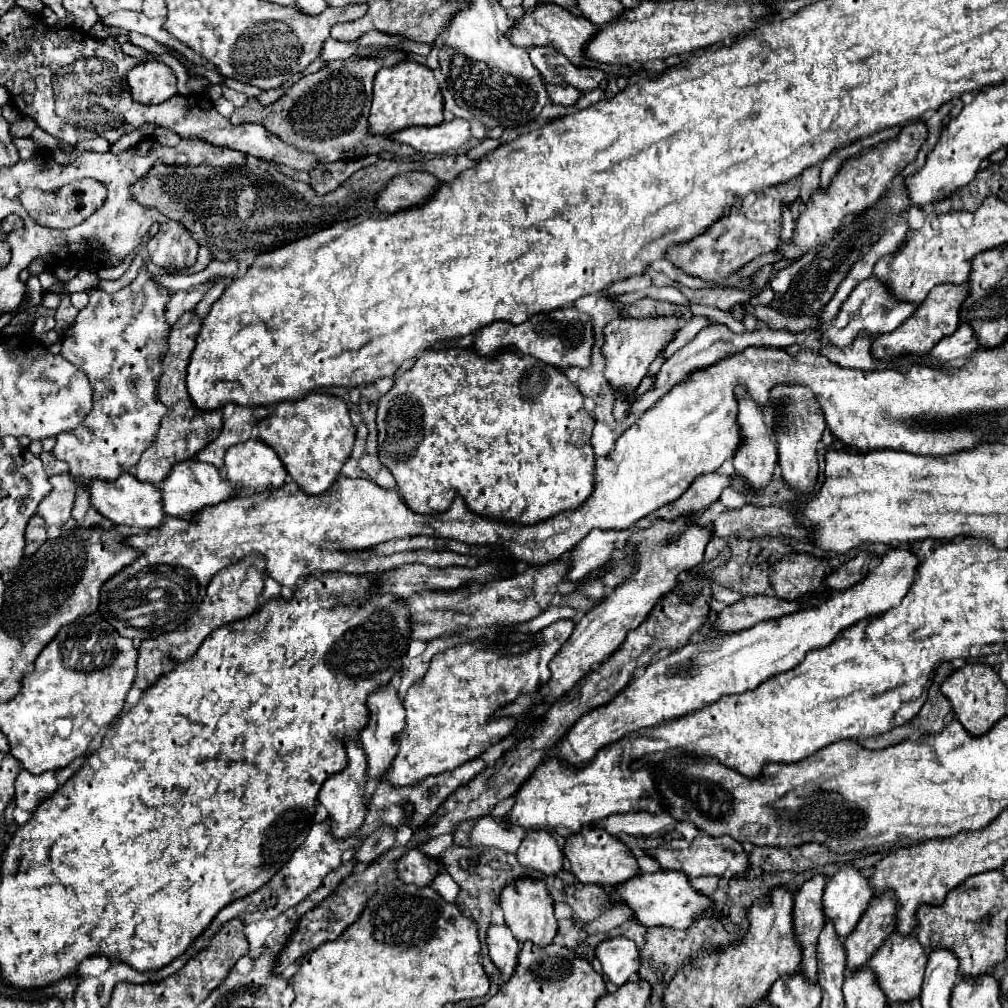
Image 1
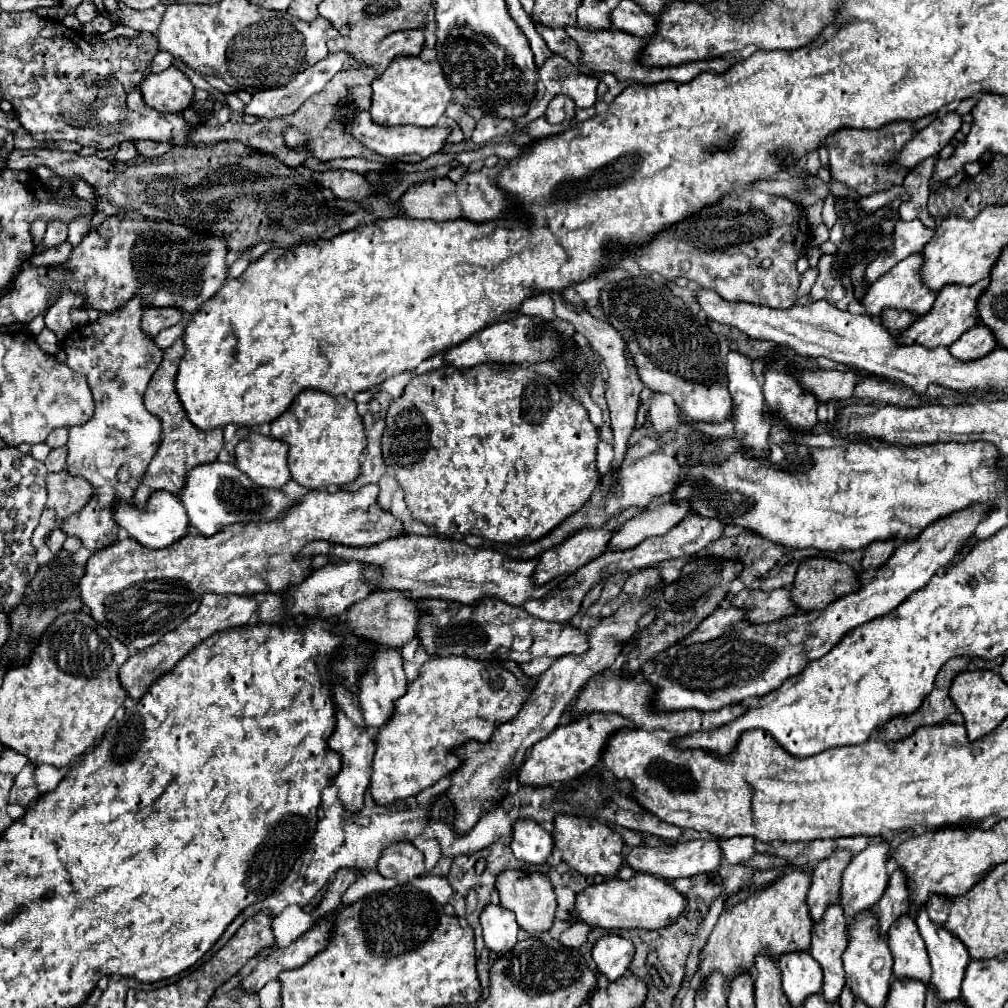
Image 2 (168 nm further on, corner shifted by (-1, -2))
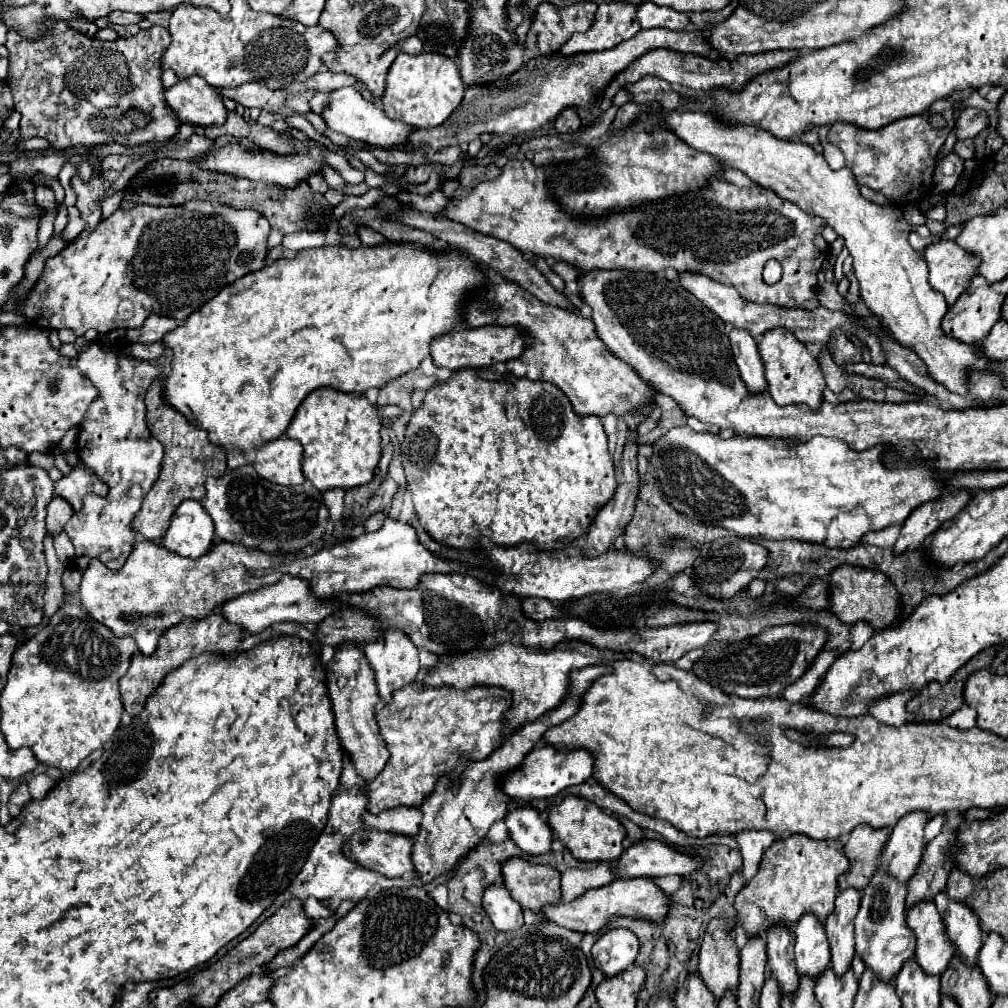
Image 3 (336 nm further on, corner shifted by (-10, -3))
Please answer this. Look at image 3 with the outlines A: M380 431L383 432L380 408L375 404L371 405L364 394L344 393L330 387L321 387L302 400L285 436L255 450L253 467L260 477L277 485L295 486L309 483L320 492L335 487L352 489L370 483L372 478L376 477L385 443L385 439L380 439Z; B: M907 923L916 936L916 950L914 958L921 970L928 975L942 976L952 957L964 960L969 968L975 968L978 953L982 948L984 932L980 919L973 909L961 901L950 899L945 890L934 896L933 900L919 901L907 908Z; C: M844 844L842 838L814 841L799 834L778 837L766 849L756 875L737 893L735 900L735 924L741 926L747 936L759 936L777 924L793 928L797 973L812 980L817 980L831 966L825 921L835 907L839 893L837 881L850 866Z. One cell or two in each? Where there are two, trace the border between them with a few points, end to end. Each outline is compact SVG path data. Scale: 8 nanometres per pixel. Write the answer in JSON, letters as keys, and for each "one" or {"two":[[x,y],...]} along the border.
{"A":{"two":[[285,436],[294,438],[301,445],[301,473],[306,482]]},"B":{"two":[[933,899],[944,921],[948,941],[956,954]]},"C":{"two":[[824,922],[812,912],[806,911],[792,927]]}}

